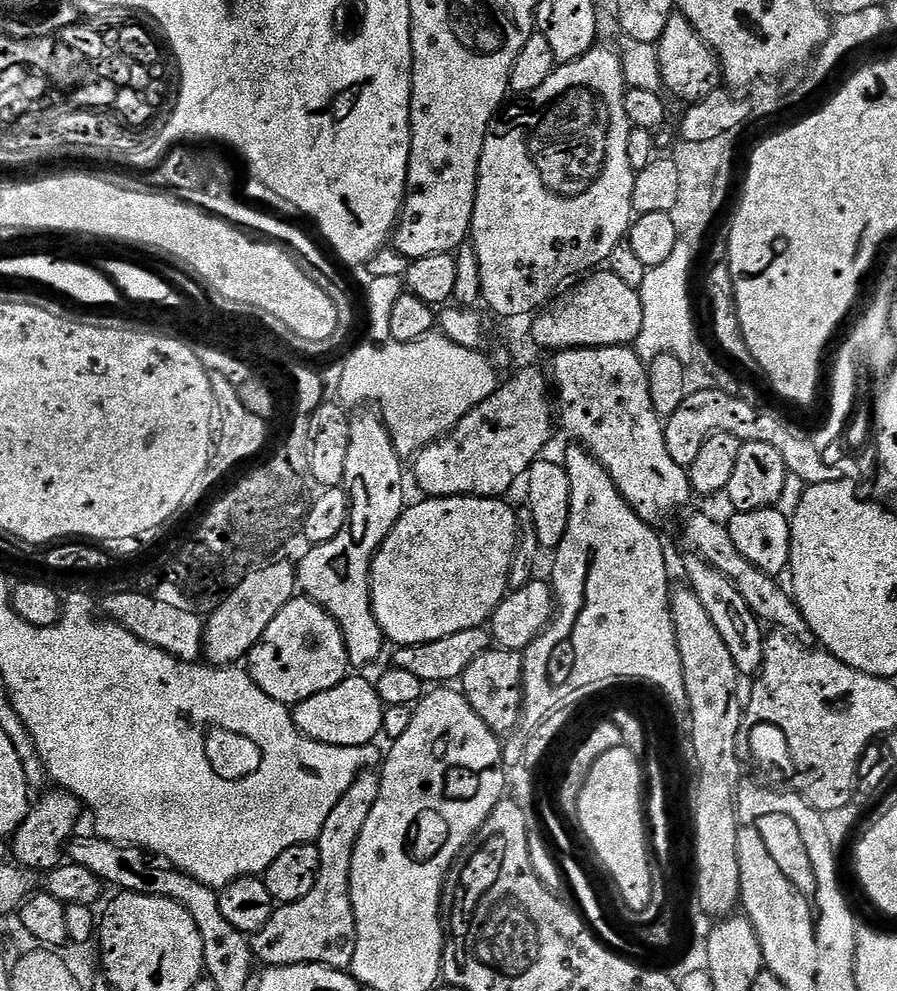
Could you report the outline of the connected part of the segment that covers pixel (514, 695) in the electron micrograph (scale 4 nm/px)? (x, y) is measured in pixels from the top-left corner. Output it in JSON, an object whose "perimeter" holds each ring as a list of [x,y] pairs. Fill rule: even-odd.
{"perimeter":[[[493,646],[466,666],[462,677],[462,691],[474,714],[490,726],[497,734],[512,732],[520,724],[520,713],[524,710],[524,657],[519,652],[507,652],[505,648]]]}

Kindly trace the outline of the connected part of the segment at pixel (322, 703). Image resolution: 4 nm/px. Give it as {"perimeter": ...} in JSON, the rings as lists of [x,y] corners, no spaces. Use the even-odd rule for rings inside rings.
{"perimeter":[[[350,674],[338,682],[334,690],[322,690],[322,694],[314,694],[314,698],[306,698],[306,702],[295,705],[292,717],[300,733],[314,738],[314,742],[364,748],[377,739],[376,735],[379,737],[383,733],[385,707],[371,679]]]}

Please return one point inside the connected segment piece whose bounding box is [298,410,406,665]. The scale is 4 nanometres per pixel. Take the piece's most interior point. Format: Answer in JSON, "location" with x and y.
{"location":[337,575]}

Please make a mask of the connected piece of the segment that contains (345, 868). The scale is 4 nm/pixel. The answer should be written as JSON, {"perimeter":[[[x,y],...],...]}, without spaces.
{"perimeter":[[[365,770],[360,773],[360,777],[352,783],[350,790],[346,790],[346,794],[342,794],[342,802],[338,802],[338,806],[334,806],[334,811],[330,813],[330,818],[326,818],[326,826],[322,826],[322,834],[318,841],[320,850],[320,877],[318,882],[314,882],[314,890],[310,890],[310,894],[306,894],[306,898],[298,898],[298,902],[293,904],[281,904],[275,909],[270,918],[270,922],[266,922],[266,926],[262,926],[262,930],[258,930],[251,937],[252,955],[257,961],[261,960],[264,966],[290,966],[291,964],[329,964],[331,968],[341,970],[351,969],[352,959],[354,958],[354,946],[356,945],[356,919],[354,918],[354,910],[350,902],[350,862],[354,858],[354,846],[358,842],[358,834],[362,834],[362,826],[366,826],[366,818],[370,818],[370,810],[374,810],[374,802],[378,802],[378,794],[380,793],[380,778],[375,771]]]}

